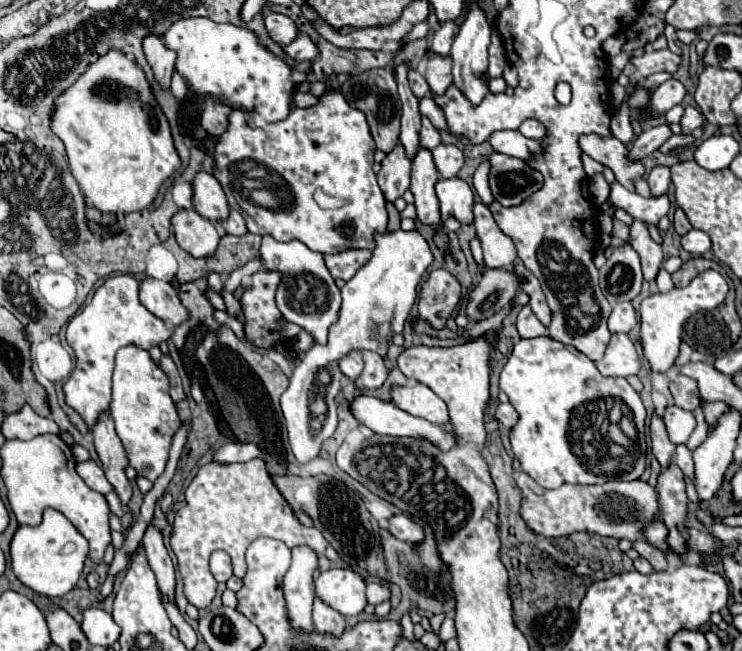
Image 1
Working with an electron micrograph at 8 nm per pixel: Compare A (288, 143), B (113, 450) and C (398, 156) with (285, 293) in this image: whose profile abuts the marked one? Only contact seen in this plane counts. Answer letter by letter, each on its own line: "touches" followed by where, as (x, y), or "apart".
A: touches (294, 239)
B: apart
C: apart

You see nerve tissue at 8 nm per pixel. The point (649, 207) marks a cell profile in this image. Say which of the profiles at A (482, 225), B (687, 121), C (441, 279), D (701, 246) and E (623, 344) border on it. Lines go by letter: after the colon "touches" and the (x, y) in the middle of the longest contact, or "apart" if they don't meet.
A: apart
B: apart
C: apart
D: apart
E: apart

